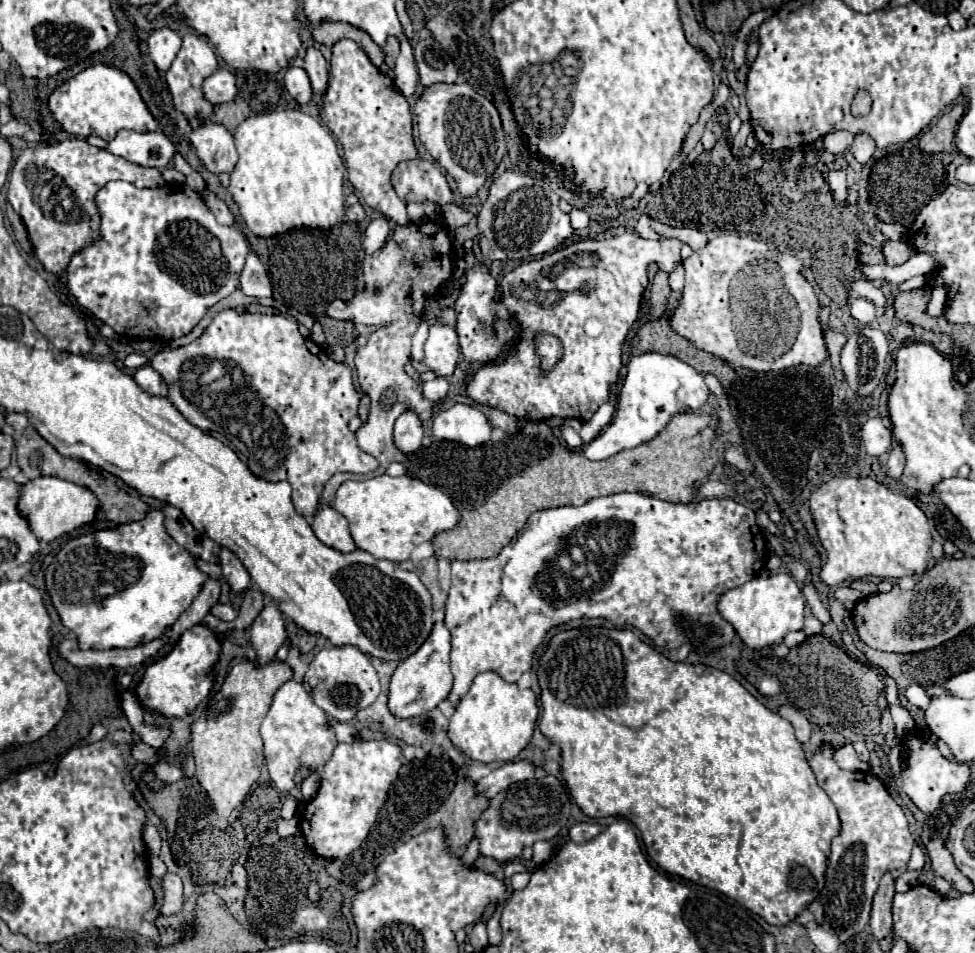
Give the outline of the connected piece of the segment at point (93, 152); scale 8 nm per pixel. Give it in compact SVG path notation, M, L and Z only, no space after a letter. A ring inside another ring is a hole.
M70 138L70 140L64 140L64 142L54 144L54 146L36 144L34 148L22 150L22 154L16 158L16 162L10 170L10 176L8 176L6 198L12 204L12 208L16 210L16 214L20 214L20 218L24 220L30 242L34 246L34 252L36 252L40 264L44 266L46 272L66 270L72 254L76 250L80 250L82 246L96 240L100 216L98 216L98 208L94 204L94 196L110 180L128 180L138 188L154 188L154 186L166 184L160 170L132 164L132 162L124 160L122 156L114 156L108 150L100 150L92 144L88 144L82 138Z

